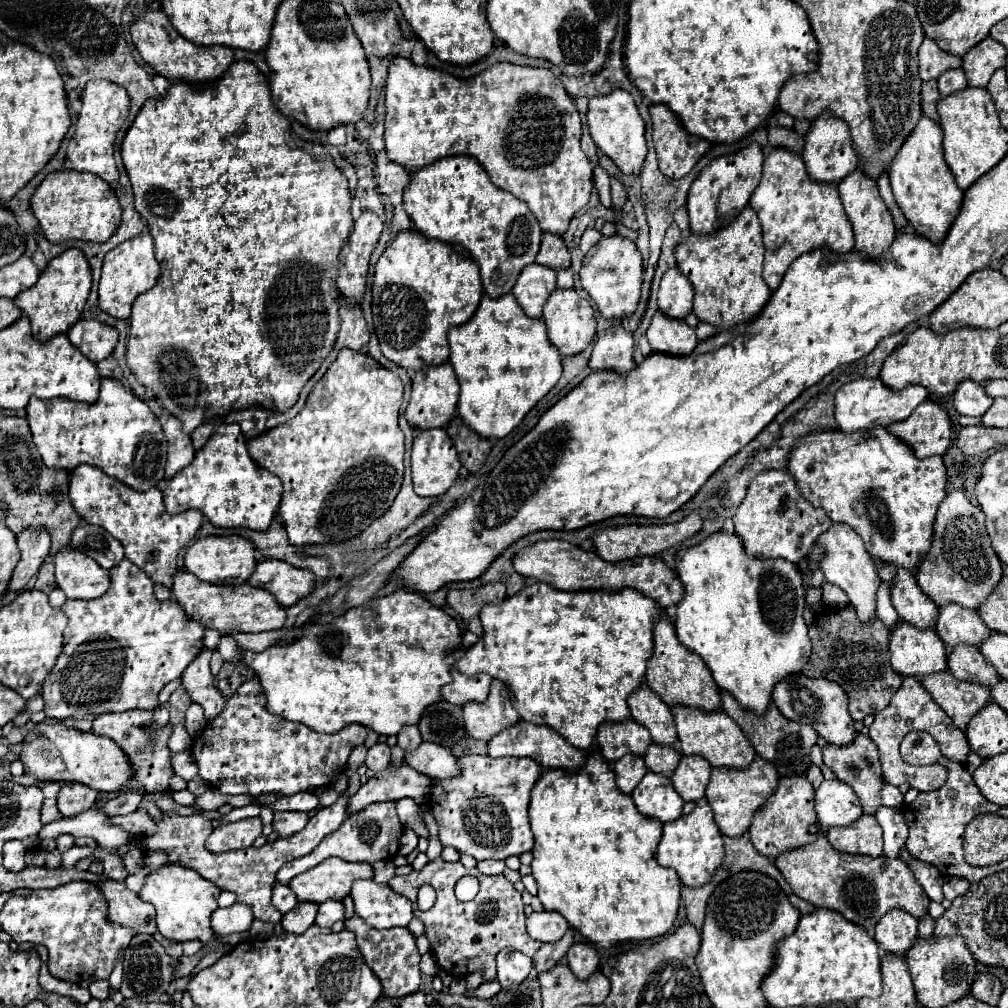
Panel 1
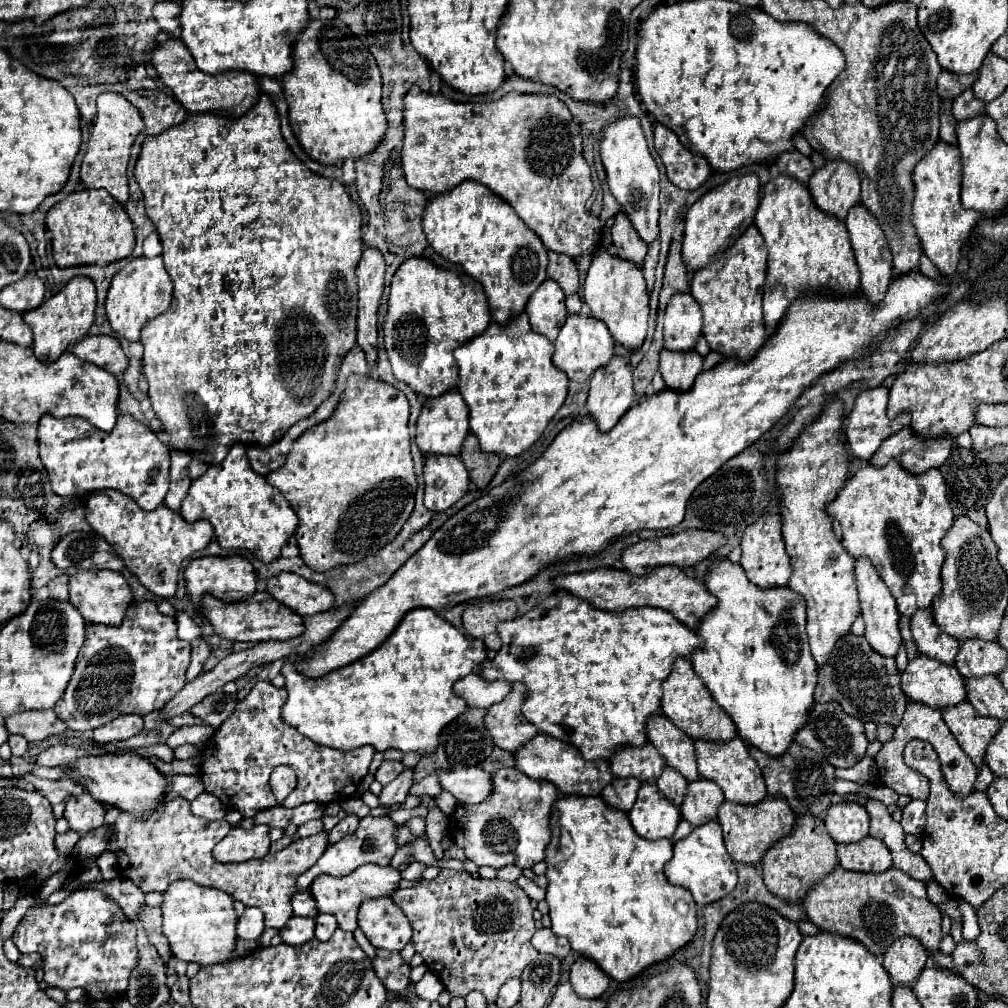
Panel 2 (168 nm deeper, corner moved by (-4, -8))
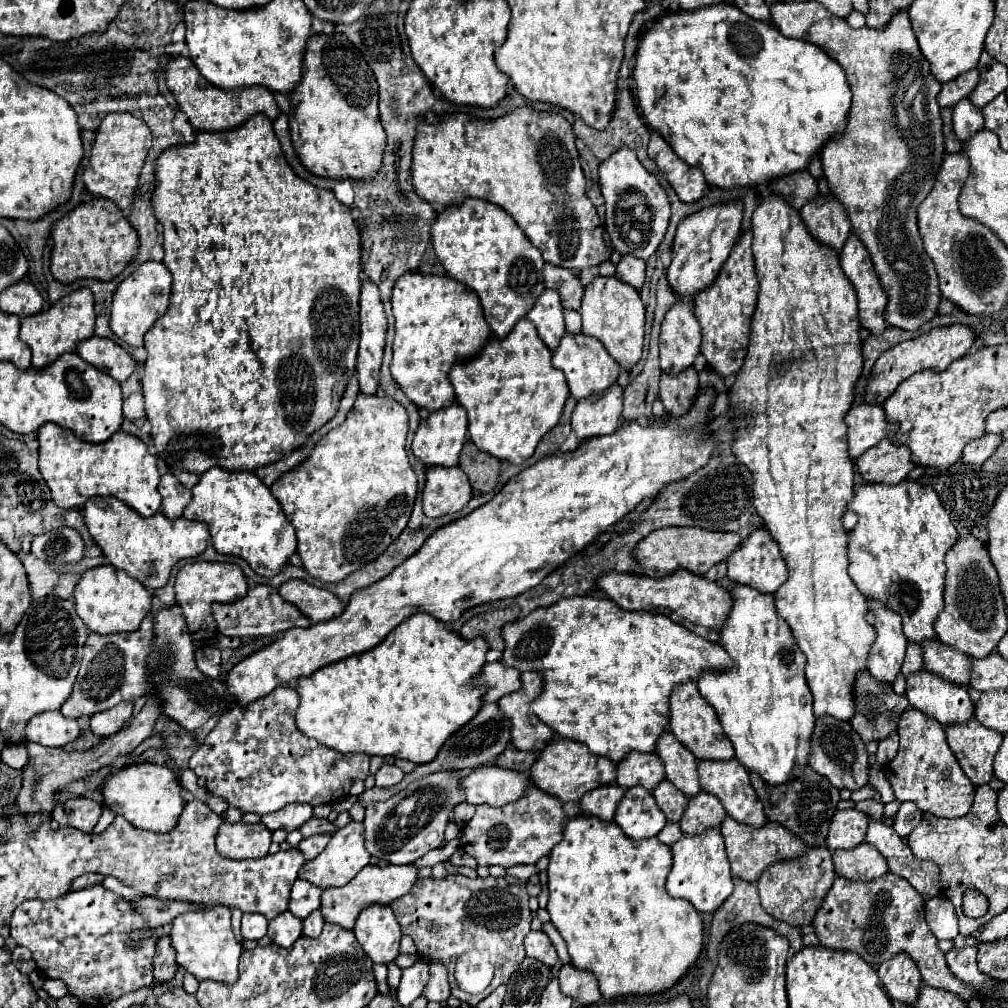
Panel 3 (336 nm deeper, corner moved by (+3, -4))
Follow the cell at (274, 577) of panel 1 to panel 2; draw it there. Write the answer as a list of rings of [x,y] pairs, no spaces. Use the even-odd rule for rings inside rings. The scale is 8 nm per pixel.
[[[278,574],[268,580],[268,592],[300,616],[312,616],[334,608],[334,594],[320,584],[312,584],[296,574]]]

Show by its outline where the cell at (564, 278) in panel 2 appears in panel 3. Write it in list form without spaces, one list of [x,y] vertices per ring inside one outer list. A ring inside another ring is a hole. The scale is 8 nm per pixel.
[[[545,262],[543,282],[545,282],[545,288],[553,288],[553,290],[559,292],[563,308],[579,310],[581,296],[583,296],[583,286],[581,286],[581,282],[579,282],[579,278],[573,270],[553,266],[553,264]]]

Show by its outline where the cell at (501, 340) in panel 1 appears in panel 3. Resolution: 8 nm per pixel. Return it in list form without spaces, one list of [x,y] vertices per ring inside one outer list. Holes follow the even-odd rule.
[[[521,318],[505,338],[491,334],[479,354],[453,364],[453,368],[449,370],[449,380],[455,388],[457,402],[467,410],[469,436],[477,444],[477,448],[513,464],[521,464],[533,454],[537,442],[559,422],[563,404],[569,396],[565,374],[553,368],[551,350],[543,344],[543,340],[537,336],[537,330],[527,318]]]

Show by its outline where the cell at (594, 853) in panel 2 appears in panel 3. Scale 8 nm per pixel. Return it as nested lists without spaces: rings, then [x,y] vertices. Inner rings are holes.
[[[579,814],[575,818],[565,818],[565,822],[563,822],[563,840],[549,854],[549,868],[547,868],[549,902],[547,902],[547,912],[551,916],[551,924],[559,930],[559,934],[567,942],[571,964],[581,968],[581,970],[593,972],[595,978],[599,980],[599,990],[607,1000],[613,1000],[613,998],[625,996],[625,994],[657,994],[657,992],[663,992],[663,990],[671,988],[687,972],[687,968],[691,968],[695,964],[695,960],[697,960],[697,956],[703,948],[703,922],[701,922],[699,912],[693,908],[693,904],[689,900],[671,898],[665,890],[665,878],[669,874],[671,862],[673,862],[671,860],[671,848],[667,844],[659,842],[657,838],[629,840],[629,836],[625,836],[615,822],[603,822],[597,816],[587,816],[587,814]]]

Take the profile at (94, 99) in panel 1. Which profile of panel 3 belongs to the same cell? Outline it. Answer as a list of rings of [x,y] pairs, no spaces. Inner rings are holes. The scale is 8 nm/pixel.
[[[107,112],[95,132],[95,142],[89,156],[89,166],[83,170],[83,182],[95,196],[105,196],[121,210],[129,210],[133,202],[133,190],[151,144],[151,132],[141,118],[129,112]]]

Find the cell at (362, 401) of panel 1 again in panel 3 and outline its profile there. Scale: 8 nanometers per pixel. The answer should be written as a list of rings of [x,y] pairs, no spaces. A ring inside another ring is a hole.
[[[359,392],[345,422],[325,434],[313,446],[307,460],[273,482],[271,492],[295,526],[297,554],[303,560],[303,568],[313,578],[323,582],[343,580],[349,572],[375,560],[405,528],[417,496],[417,476],[405,452],[407,428],[407,410],[395,398]]]

